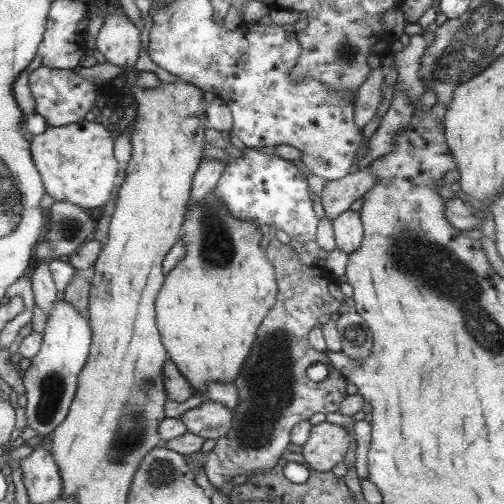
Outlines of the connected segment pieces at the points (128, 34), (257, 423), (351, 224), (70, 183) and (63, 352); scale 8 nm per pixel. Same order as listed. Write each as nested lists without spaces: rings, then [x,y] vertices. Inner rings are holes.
[[[109,13],[97,32],[95,48],[115,66],[134,66],[139,52],[139,32],[121,13]]]
[[[271,238],[265,250],[269,262],[273,264],[275,276],[278,282],[277,302],[267,312],[266,317],[259,324],[259,336],[255,336],[254,344],[250,348],[250,354],[242,364],[239,376],[232,381],[237,389],[237,404],[235,410],[231,410],[229,430],[223,436],[214,439],[214,447],[208,453],[204,453],[202,468],[209,484],[215,490],[221,490],[225,484],[229,484],[235,476],[249,476],[267,472],[275,467],[282,457],[282,453],[290,444],[290,432],[302,421],[307,420],[316,412],[335,412],[342,406],[343,399],[347,398],[345,377],[337,369],[331,366],[324,352],[315,352],[309,343],[309,334],[321,325],[329,317],[339,314],[341,302],[335,299],[335,292],[331,292],[331,283],[334,277],[324,267],[303,264],[299,260],[299,252],[295,248],[283,245],[276,238]],[[315,362],[321,362],[327,367],[328,373],[325,379],[319,382],[311,381],[305,375],[305,369]]]
[[[347,210],[332,221],[335,249],[349,256],[360,248],[363,236],[358,212]]]
[[[88,117],[78,123],[46,127],[42,133],[32,135],[30,153],[35,168],[42,173],[43,188],[55,202],[69,202],[89,210],[104,207],[110,200],[120,165],[115,160],[113,138],[101,123]]]
[[[55,300],[42,331],[42,346],[38,354],[30,358],[30,365],[24,370],[22,382],[25,385],[25,424],[35,430],[38,437],[50,434],[66,418],[71,400],[77,390],[78,375],[90,354],[92,330],[86,316],[75,310],[65,300]]]

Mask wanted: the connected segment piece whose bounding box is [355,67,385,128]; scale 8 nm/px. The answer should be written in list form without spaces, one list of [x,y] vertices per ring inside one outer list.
[[[382,67],[372,69],[371,76],[367,76],[367,84],[360,84],[357,88],[355,124],[359,124],[359,128],[364,127],[376,113],[377,105],[382,98],[379,85],[383,82],[384,73]]]

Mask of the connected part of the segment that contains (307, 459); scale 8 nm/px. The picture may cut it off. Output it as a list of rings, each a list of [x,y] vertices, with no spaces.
[[[322,421],[311,426],[309,438],[304,445],[301,445],[301,448],[304,465],[311,472],[327,472],[345,459],[345,455],[349,450],[349,438],[347,438],[347,432],[343,430],[343,427]]]

